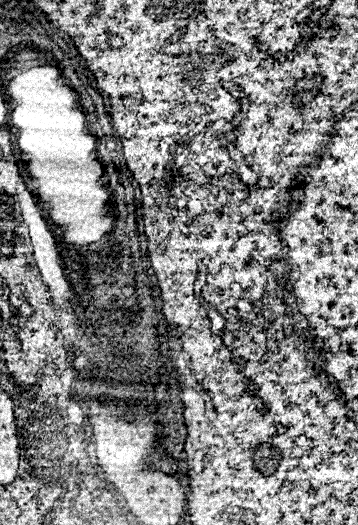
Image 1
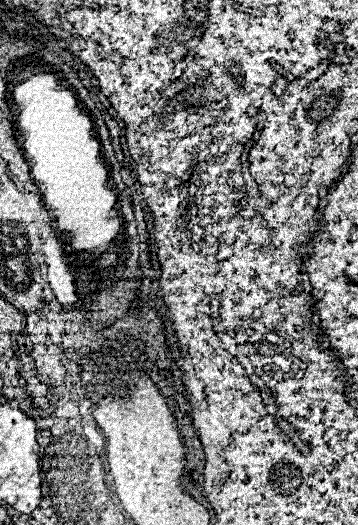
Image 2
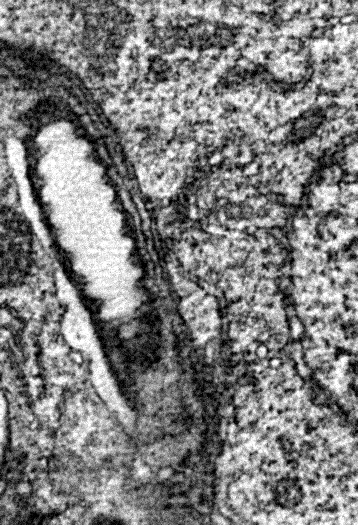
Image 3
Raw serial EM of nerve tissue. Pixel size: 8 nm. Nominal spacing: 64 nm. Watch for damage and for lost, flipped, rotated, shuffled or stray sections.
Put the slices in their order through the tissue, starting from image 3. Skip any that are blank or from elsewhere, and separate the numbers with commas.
3, 1, 2

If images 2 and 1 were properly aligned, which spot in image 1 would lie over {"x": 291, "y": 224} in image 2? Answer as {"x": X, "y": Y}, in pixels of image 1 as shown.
{"x": 276, "y": 200}

